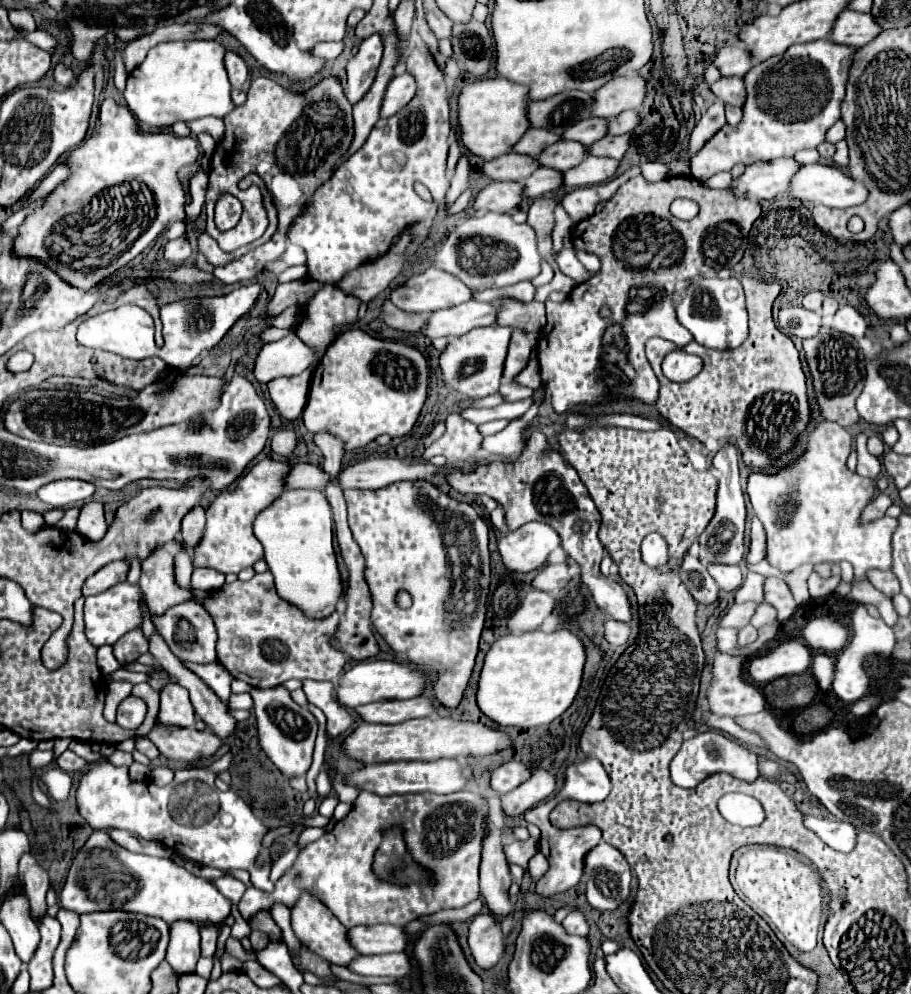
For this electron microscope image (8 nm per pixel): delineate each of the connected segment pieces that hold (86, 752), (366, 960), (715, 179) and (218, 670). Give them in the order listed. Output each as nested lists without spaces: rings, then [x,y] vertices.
[[[72,739],[68,747],[71,751],[75,752],[78,756],[85,759],[88,763],[99,762],[99,760],[106,760],[107,758],[95,753],[91,750],[87,742]]]
[[[381,954],[381,956],[357,956],[347,968],[361,976],[391,976],[399,978],[411,970],[407,954]]]
[[[721,172],[721,174],[715,174],[707,180],[703,180],[701,184],[707,184],[707,188],[727,188],[731,182],[731,174],[729,172]]]
[[[211,662],[207,666],[199,666],[199,664],[187,664],[187,668],[191,668],[199,678],[203,678],[209,688],[223,700],[227,702],[229,700],[229,694],[231,694],[231,682],[233,682],[233,676],[219,664],[219,662]]]

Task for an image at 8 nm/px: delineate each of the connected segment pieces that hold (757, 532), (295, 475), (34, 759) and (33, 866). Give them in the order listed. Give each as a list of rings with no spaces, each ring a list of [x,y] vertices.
[[[753,518],[753,524],[751,524],[751,544],[749,544],[747,562],[749,564],[757,564],[757,562],[765,560],[765,554],[767,554],[767,544],[765,544],[763,524],[757,518]]]
[[[289,462],[289,472],[285,474],[285,488],[313,488],[323,490],[333,480],[333,476],[325,474],[319,464],[311,462]]]
[[[33,750],[33,754],[31,754],[29,760],[31,760],[33,768],[41,768],[41,766],[45,766],[45,764],[49,764],[53,760],[53,750],[45,750],[45,752]]]
[[[25,854],[19,862],[19,878],[27,890],[29,902],[31,902],[31,918],[39,922],[47,914],[45,894],[49,890],[49,876],[47,872],[37,864],[33,854]]]

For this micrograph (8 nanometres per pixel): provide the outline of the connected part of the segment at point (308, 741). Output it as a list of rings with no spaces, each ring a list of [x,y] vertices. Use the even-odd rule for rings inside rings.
[[[283,686],[251,688],[251,696],[253,696],[253,714],[257,720],[259,746],[285,776],[303,776],[311,766],[313,744],[317,736],[315,716],[307,708],[295,704]]]

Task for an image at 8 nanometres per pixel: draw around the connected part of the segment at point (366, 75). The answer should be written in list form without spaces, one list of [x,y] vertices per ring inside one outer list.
[[[373,34],[359,44],[359,52],[347,64],[345,94],[351,104],[357,104],[373,86],[381,58],[383,58],[383,38],[379,34]]]

